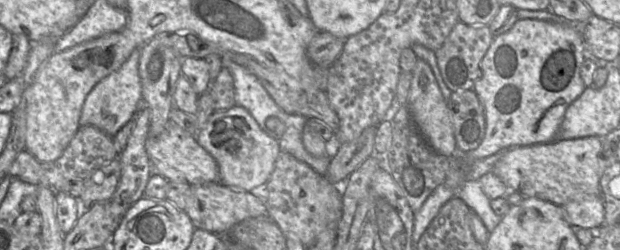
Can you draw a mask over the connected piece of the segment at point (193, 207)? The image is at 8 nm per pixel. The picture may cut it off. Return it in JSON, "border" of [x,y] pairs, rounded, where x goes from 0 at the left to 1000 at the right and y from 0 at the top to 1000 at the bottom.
{"border":[[[358,732],[310,744],[310,780],[297,848],[315,916],[327,916],[344,936],[355,936],[402,872],[431,864],[431,832],[423,796],[389,752],[368,748]]]}

